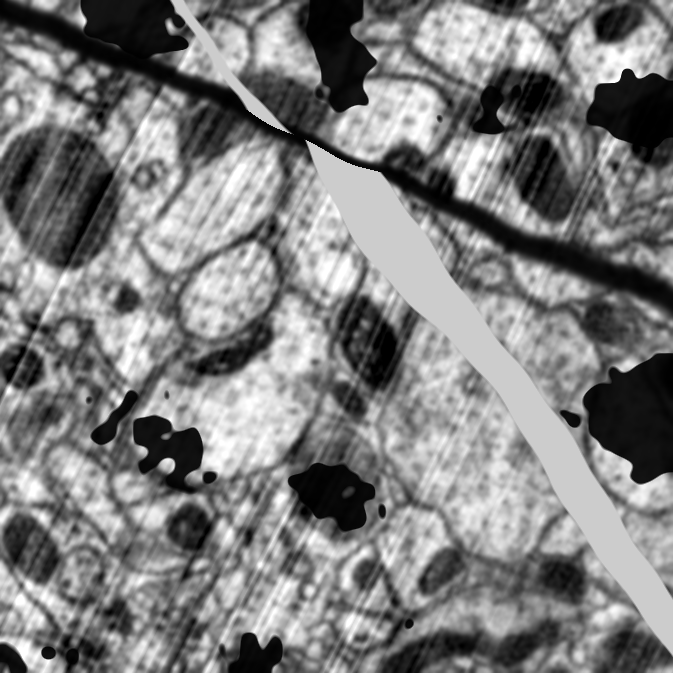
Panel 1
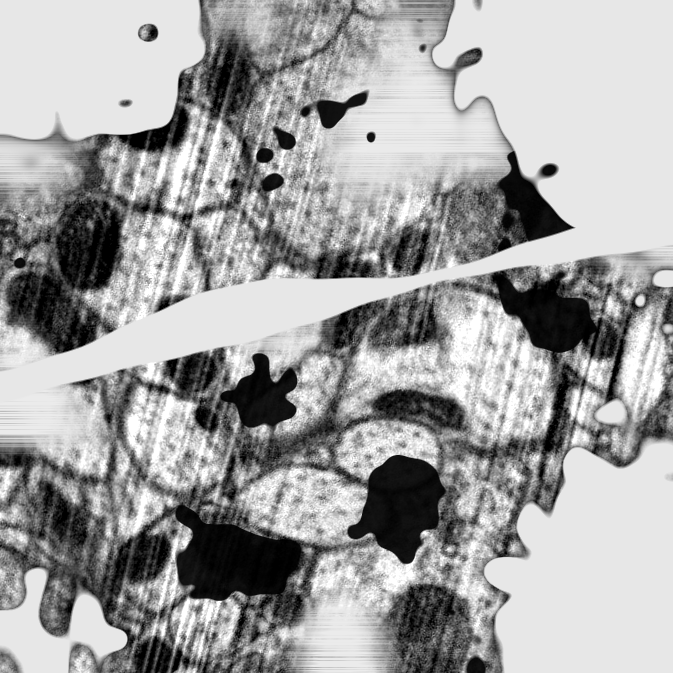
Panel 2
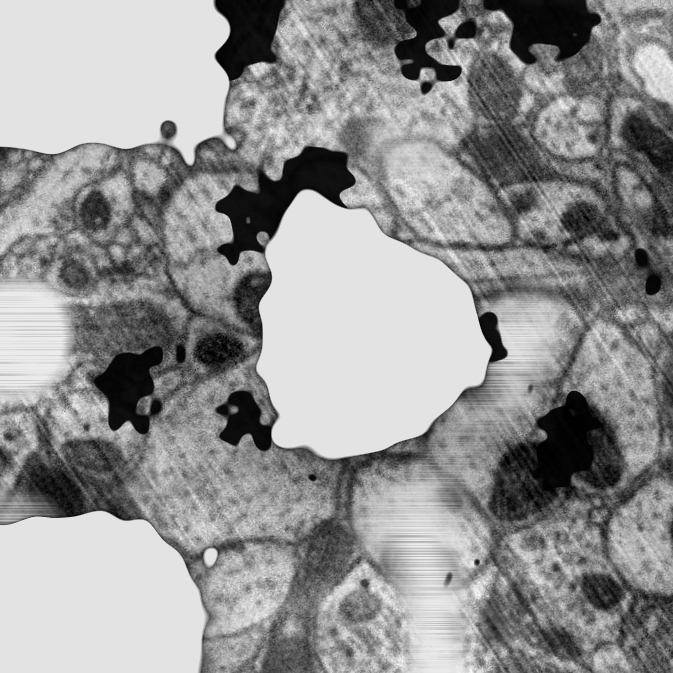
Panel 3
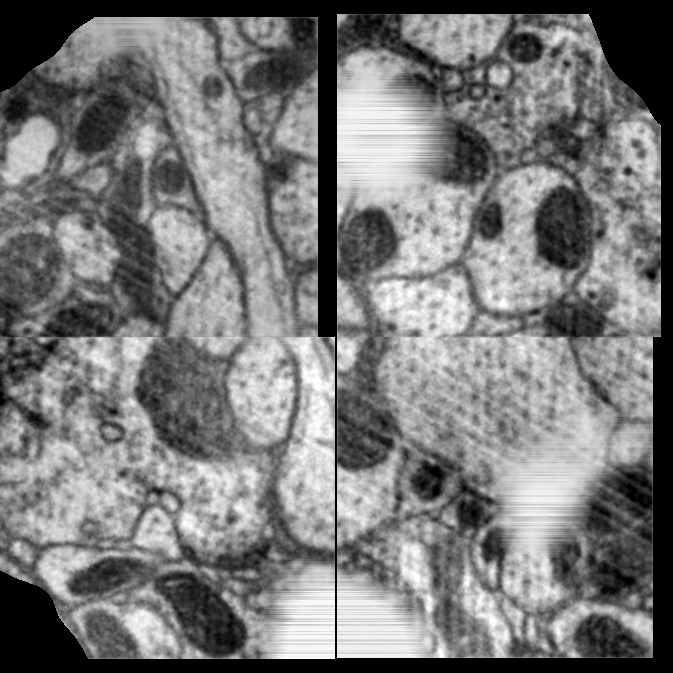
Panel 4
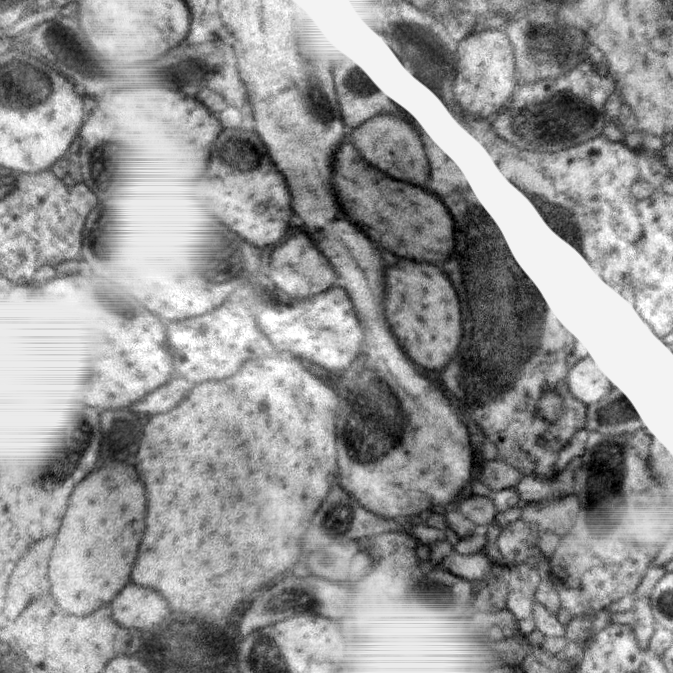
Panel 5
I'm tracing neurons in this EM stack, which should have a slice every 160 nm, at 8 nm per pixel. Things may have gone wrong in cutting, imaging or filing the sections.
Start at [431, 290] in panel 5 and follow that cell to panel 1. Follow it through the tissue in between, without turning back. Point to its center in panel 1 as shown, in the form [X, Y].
[236, 287]

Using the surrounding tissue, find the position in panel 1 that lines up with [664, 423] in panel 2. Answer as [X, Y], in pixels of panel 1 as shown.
[86, 538]

